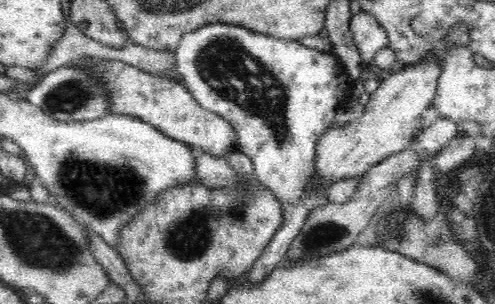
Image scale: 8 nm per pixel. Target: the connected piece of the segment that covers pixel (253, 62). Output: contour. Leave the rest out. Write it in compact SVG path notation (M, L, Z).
M222 22L211 23L184 34L175 52L177 70L186 82L187 90L204 109L217 113L231 123L236 132L238 152L251 159L254 177L275 194L283 207L281 228L272 236L248 271L248 282L255 284L262 281L286 258L290 243L302 231L310 211L316 207L326 207L330 203L326 196L328 187L310 190L308 183L316 175L314 163L318 139L335 125L334 117L338 109L347 104L346 99L349 98L353 81L333 52L310 50L298 40L283 41L268 34L247 30L244 26Z

